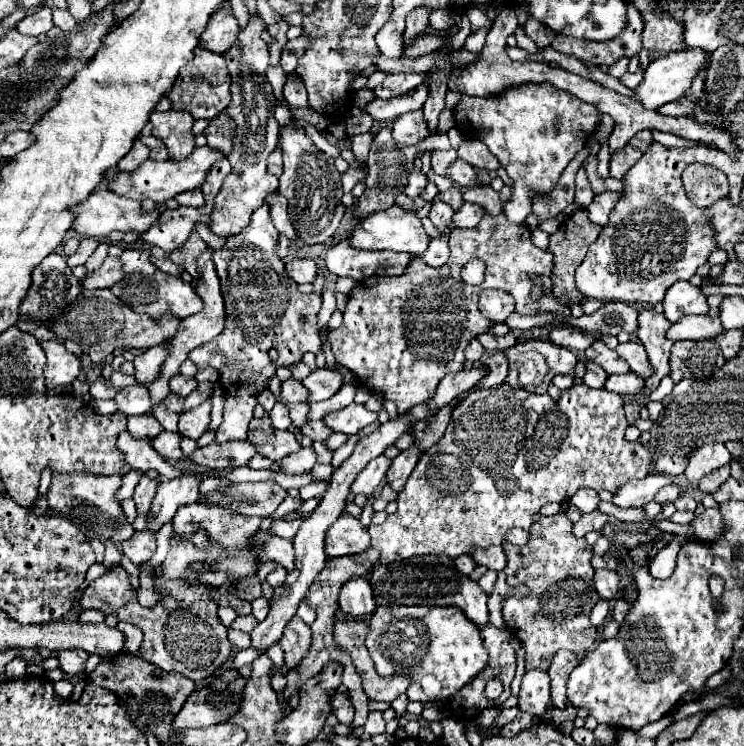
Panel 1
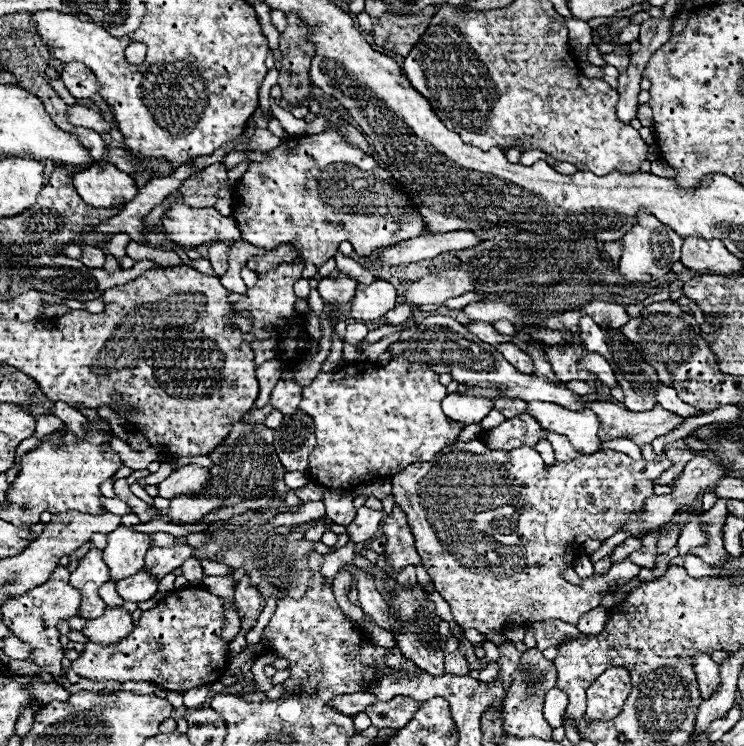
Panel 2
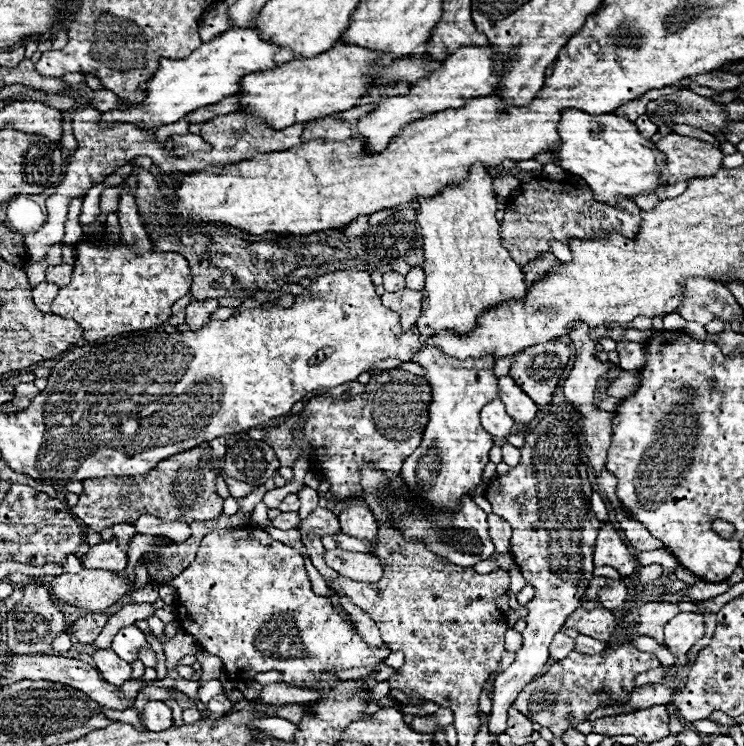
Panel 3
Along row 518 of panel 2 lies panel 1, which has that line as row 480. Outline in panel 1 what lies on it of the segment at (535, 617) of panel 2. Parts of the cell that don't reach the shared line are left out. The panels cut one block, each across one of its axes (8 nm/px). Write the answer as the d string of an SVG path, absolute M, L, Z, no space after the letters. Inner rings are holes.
M500 384L500 386L494 386L494 388L486 388L486 390L476 390L476 392L470 392L470 396L466 398L466 400L462 400L456 408L454 408L454 412L452 412L452 418L450 418L450 424L448 424L448 428L446 428L446 434L428 450L428 452L424 452L422 456L420 456L420 460L418 460L418 464L416 464L416 468L414 468L414 472L410 474L410 478L408 478L408 482L406 482L406 488L404 488L404 492L400 492L400 496L398 496L398 512L396 514L392 514L392 516L388 516L380 526L370 526L370 536L372 536L372 546L380 552L380 560L374 564L374 568L376 566L380 566L380 564L392 564L392 562L398 562L398 560L406 560L406 558L410 558L410 556L424 556L424 554L436 554L436 556L450 556L450 558L458 558L458 556L462 556L462 554L470 554L470 548L488 548L488 546L492 546L492 544L502 544L504 542L504 534L510 530L510 528L522 528L522 530L528 530L530 526L532 526L532 516L544 506L544 504L548 504L548 502L568 502L574 494L576 494L576 490L578 488L592 488L592 490L596 490L596 492L600 492L600 490L608 490L608 492L616 492L624 482L628 482L628 480L632 480L632 478L644 478L644 476L648 476L650 474L650 468L652 468L652 456L650 456L650 450L646 448L646 446L642 446L640 442L626 442L624 440L624 432L626 432L626 428L628 428L628 420L626 420L626 416L624 416L624 408L622 408L622 396L620 394L614 394L614 392L608 392L608 390L592 390L592 388L588 388L588 386L584 386L584 384L574 384L572 388L568 388L568 392L560 392L560 398L558 400L552 400L548 394L534 394L534 392L528 392L528 390L524 390L524 388L512 388L512 386L508 386L508 384Z

